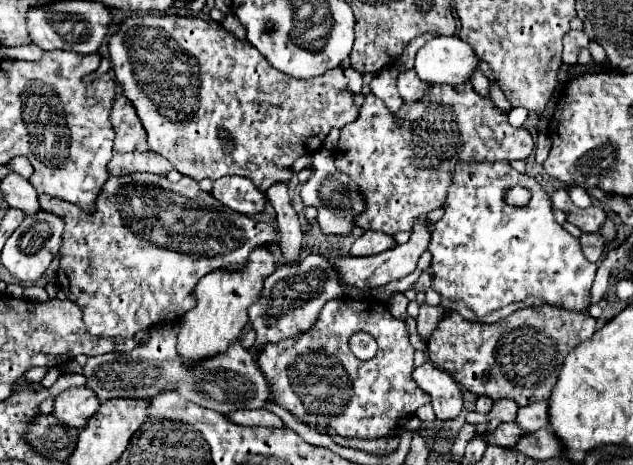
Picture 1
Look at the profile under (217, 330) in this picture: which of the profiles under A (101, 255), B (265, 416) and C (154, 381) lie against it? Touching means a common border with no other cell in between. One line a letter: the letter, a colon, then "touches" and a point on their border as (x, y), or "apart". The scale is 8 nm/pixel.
A: touches (212, 271)
B: apart
C: touches (200, 359)

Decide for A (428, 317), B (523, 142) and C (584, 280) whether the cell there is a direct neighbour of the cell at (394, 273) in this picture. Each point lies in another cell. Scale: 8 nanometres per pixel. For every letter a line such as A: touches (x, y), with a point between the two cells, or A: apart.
A: apart
B: touches (414, 220)
C: touches (429, 238)

